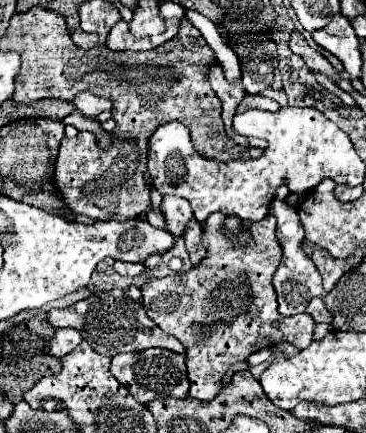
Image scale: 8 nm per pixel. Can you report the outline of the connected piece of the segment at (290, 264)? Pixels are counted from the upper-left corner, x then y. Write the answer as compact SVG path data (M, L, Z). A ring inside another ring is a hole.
M300 219L290 221L290 223L280 223L276 229L276 237L282 245L282 263L278 265L274 273L274 289L278 295L278 311L280 315L298 315L306 311L306 305L312 297L322 295L322 279L312 263L312 259L302 251L302 241L304 241L304 231L300 225Z

